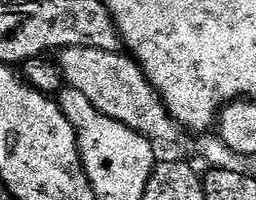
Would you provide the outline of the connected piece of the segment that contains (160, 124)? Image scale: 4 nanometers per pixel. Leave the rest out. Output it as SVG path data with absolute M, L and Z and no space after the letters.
M68 48L57 51L56 65L69 89L88 96L92 108L104 112L104 116L112 120L123 122L132 128L132 132L144 135L155 144L170 142L180 134L180 127L166 110L162 97L129 53L104 52L100 48Z

